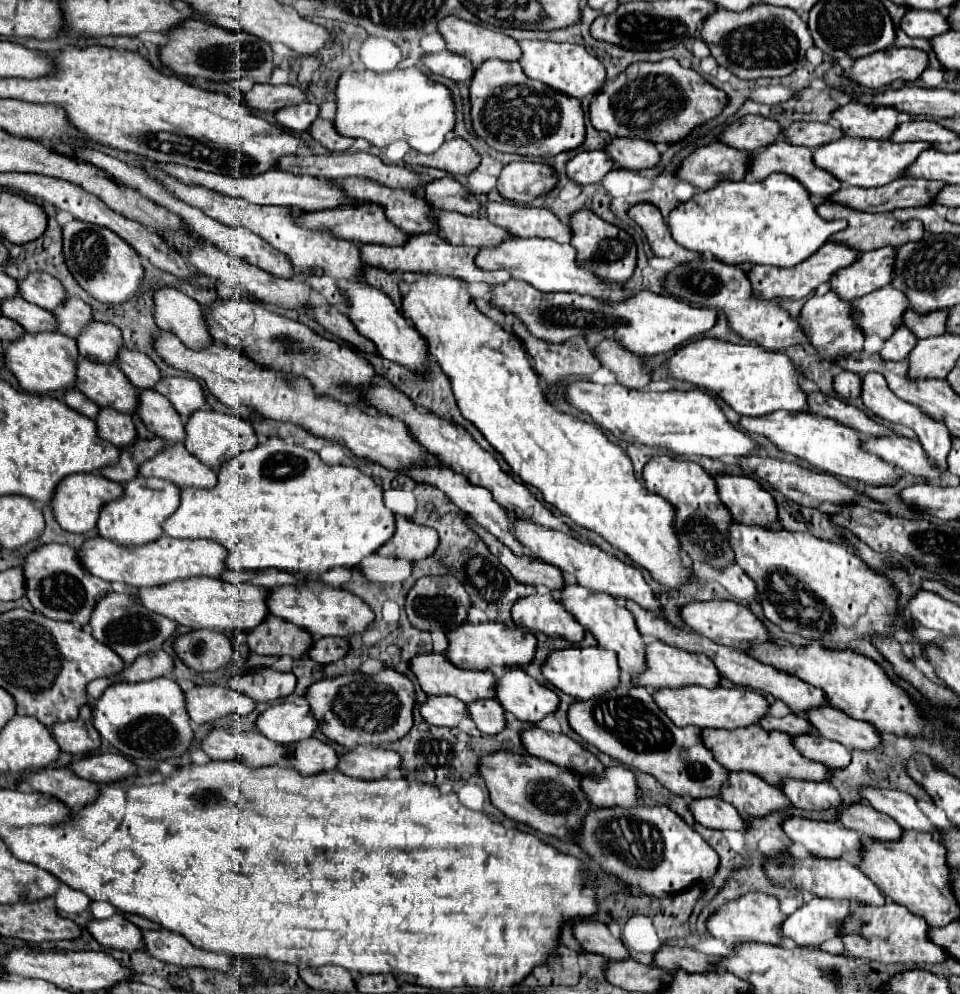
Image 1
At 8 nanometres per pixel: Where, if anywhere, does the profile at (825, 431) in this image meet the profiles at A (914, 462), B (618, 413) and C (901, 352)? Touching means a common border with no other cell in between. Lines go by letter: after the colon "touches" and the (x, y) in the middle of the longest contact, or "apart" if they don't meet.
A: touches (879, 457)
B: touches (745, 431)
C: apart

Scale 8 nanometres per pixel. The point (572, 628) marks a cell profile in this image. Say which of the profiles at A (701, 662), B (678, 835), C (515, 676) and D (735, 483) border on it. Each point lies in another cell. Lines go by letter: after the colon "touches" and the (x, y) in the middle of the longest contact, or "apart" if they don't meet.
A: apart
B: apart
C: apart
D: apart

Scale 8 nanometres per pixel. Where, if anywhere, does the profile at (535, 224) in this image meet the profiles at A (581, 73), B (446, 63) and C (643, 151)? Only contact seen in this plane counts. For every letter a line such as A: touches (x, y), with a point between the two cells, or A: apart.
A: apart
B: apart
C: apart

